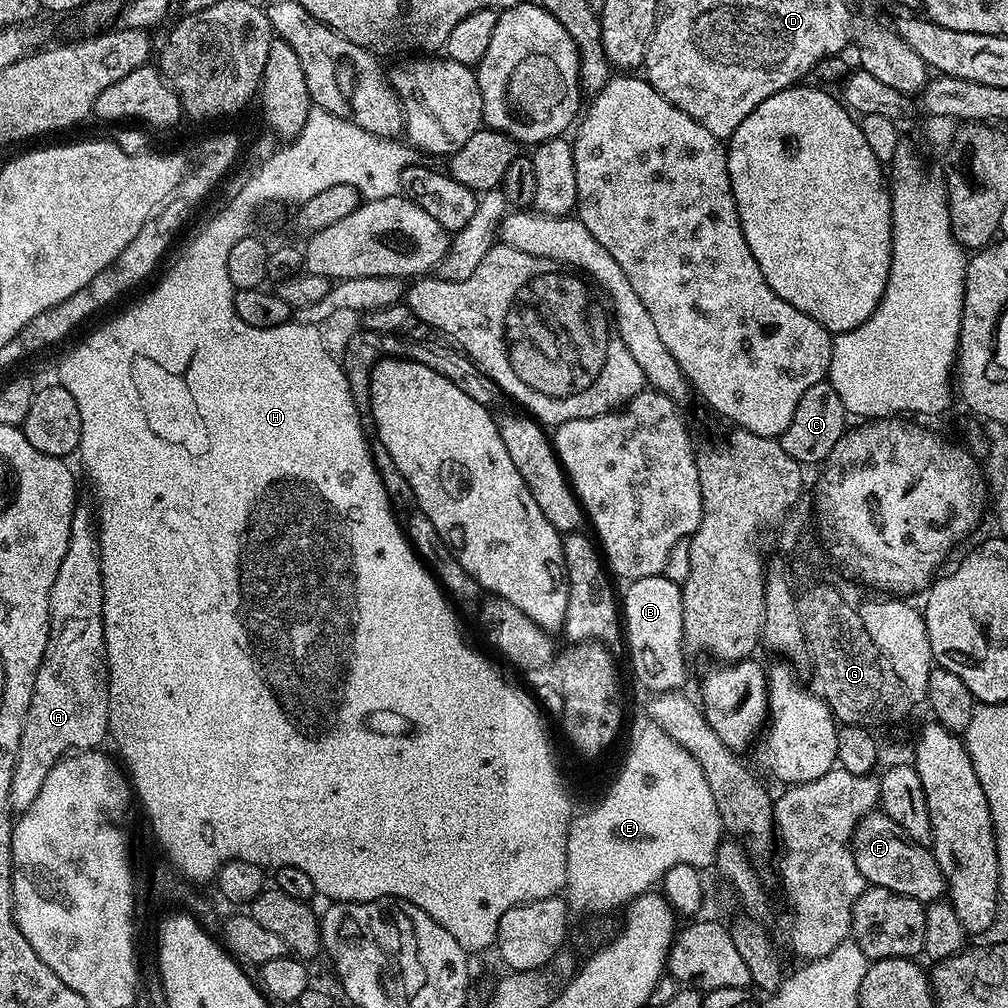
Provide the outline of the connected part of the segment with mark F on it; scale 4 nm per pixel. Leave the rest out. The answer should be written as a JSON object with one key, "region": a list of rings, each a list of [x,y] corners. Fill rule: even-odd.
{"region":[[[873,810],[860,819],[860,825],[852,836],[852,853],[854,862],[858,862],[858,870],[862,870],[869,885],[894,890],[919,900],[925,906],[945,895],[944,875],[931,851],[904,835],[902,826],[885,816],[883,811]]]}

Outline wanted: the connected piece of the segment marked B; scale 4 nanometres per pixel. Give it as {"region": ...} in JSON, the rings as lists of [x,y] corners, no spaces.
{"region":[[[662,574],[659,576],[651,576],[650,578],[638,578],[631,581],[627,585],[628,588],[624,592],[624,608],[622,604],[622,624],[626,629],[626,644],[628,640],[628,652],[632,655],[632,668],[636,671],[636,676],[640,679],[640,684],[644,688],[649,688],[649,693],[659,694],[662,692],[674,692],[683,689],[685,686],[684,679],[688,676],[688,668],[684,665],[684,656],[686,657],[686,645],[684,643],[684,623],[682,622],[682,588],[681,585],[670,582],[670,578],[666,578]]]}

